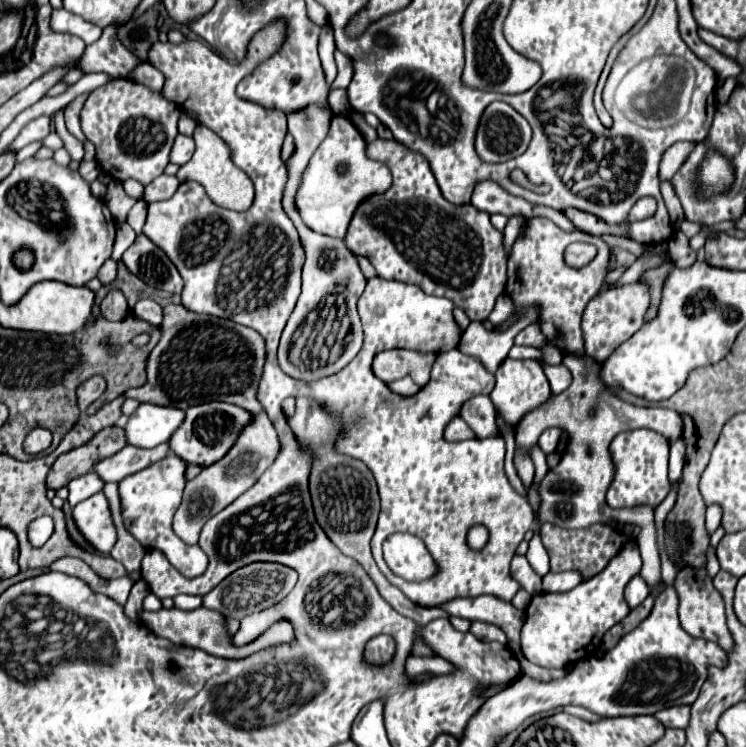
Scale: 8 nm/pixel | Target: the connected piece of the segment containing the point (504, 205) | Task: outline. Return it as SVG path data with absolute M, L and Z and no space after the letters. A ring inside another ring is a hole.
M480 180L474 186L470 204L474 208L478 208L478 210L488 212L488 214L504 214L506 218L522 216L522 218L530 220L530 218L540 216L540 218L548 218L548 220L552 220L556 224L560 220L560 212L558 210L526 202L524 198L506 192L504 188L500 188L500 184L496 184L492 180Z

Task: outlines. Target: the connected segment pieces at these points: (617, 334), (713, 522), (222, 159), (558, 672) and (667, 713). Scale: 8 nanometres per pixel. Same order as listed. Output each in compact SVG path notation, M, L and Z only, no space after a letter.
M640 282L622 286L622 288L604 290L592 302L588 302L588 308L584 310L584 316L582 316L586 354L604 362L614 352L614 348L618 348L640 328L640 324L644 324L644 314L648 310L648 304L650 304L648 288L644 288L644 284Z
M712 504L708 510L706 510L706 524L708 524L708 530L714 532L718 526L720 526L720 520L722 520L722 508L718 504Z
M204 126L196 128L194 140L196 140L196 152L194 152L190 162L180 166L180 170L176 172L176 178L180 182L196 180L204 186L210 200L216 200L218 206L228 208L228 210L236 210L236 212L246 212L254 199L254 185L246 173L237 169L233 162L230 162L228 146L214 132L210 132Z
M527 659L519 660L522 676L530 676L535 680L548 682L550 680L562 678L566 675L565 668L562 669L546 669L532 664Z
M690 705L676 706L676 708L664 708L656 712L656 720L660 720L665 728L685 729L690 720Z

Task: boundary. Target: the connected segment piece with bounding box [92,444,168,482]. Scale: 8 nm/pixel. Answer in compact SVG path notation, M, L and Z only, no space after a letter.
M160 444L160 446L152 448L152 450L126 446L120 452L116 452L114 456L108 456L108 458L100 460L92 468L92 472L104 482L120 482L126 476L148 468L150 464L164 458L166 454L168 454L168 444Z

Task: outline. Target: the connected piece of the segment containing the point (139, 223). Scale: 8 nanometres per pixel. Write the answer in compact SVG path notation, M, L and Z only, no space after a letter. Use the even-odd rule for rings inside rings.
M140 200L140 202L136 202L136 206L130 210L130 214L128 214L128 224L136 230L136 234L140 234L144 222L146 222L146 204L144 204L144 200Z

